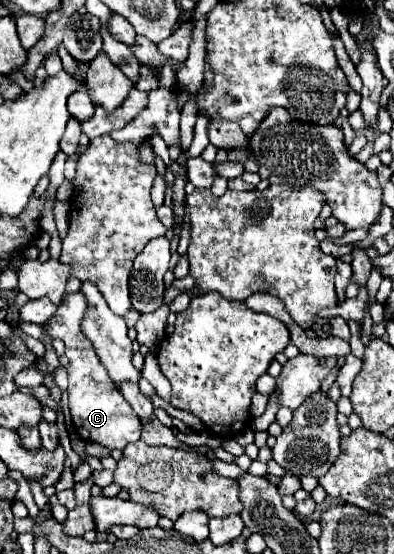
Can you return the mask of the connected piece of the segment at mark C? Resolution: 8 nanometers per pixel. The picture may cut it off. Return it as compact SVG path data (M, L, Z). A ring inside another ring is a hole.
M78 291L68 294L64 304L57 308L48 320L50 336L59 338L65 344L65 355L70 358L68 366L68 398L70 398L70 414L76 434L82 440L98 442L110 450L124 450L130 442L136 442L140 438L140 418L136 412L132 412L130 404L124 400L120 390L112 384L108 372L104 372L104 366L100 360L96 360L96 350L92 348L92 342L81 332L87 302L84 295Z

